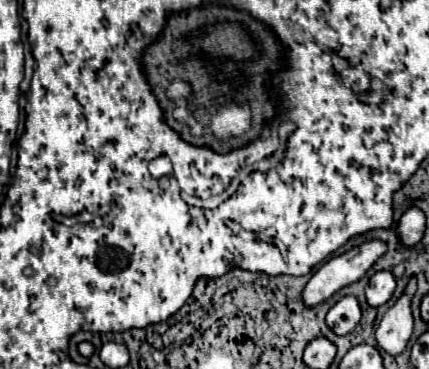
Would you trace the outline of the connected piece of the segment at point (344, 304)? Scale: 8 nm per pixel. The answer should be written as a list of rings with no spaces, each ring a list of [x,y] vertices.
[[[355,296],[341,298],[325,316],[325,324],[337,336],[349,334],[349,330],[353,330],[359,320],[361,320],[361,308],[359,308],[359,302]]]

